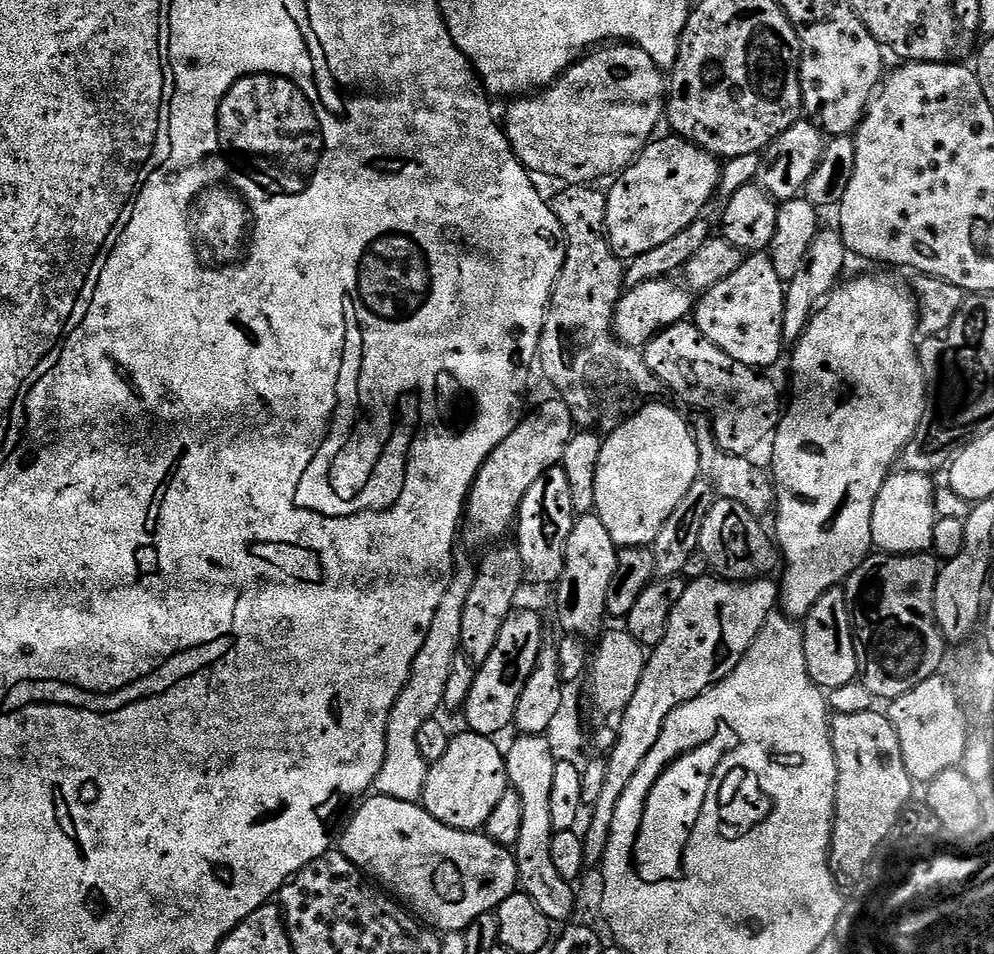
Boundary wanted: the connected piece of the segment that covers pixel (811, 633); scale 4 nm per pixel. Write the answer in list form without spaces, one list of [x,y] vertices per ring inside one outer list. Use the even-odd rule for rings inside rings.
[[[843,587],[832,588],[803,617],[804,653],[806,670],[821,690],[831,690],[853,683],[860,675],[856,639],[852,637],[852,610],[847,591]]]

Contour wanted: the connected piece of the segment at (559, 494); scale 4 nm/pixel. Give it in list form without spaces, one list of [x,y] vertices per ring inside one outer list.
[[[563,466],[546,470],[520,503],[520,515],[514,528],[515,547],[520,549],[524,571],[529,577],[541,580],[544,584],[555,585],[563,574],[566,558],[566,542],[570,538],[574,517],[574,498],[570,498],[570,481],[566,478]]]

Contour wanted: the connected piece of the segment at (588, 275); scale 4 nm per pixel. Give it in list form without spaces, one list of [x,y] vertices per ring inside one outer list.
[[[569,184],[567,186],[561,187],[561,192],[557,194],[556,197],[551,197],[550,203],[552,206],[552,209],[554,210],[554,214],[558,218],[558,222],[562,226],[562,230],[564,231],[564,240],[568,245],[566,246],[566,258],[564,259],[564,265],[562,266],[562,270],[560,271],[559,278],[556,279],[556,285],[552,287],[552,300],[548,303],[548,314],[544,317],[544,329],[542,330],[542,338],[540,339],[540,351],[538,353],[538,368],[540,364],[540,368],[542,371],[544,371],[544,376],[546,379],[549,380],[550,383],[553,384],[554,387],[557,388],[559,399],[562,399],[566,402],[566,406],[570,406],[570,410],[572,411],[572,419],[575,421],[577,425],[581,429],[584,430],[599,430],[601,433],[607,434],[609,432],[614,431],[615,428],[618,426],[622,426],[625,422],[625,420],[628,419],[628,417],[632,416],[636,413],[636,411],[649,399],[648,396],[651,394],[652,391],[655,390],[655,388],[658,388],[658,381],[655,376],[652,375],[652,371],[650,370],[650,366],[646,366],[646,362],[644,361],[643,355],[633,345],[630,344],[621,344],[619,340],[616,339],[614,335],[614,321],[616,318],[616,304],[620,300],[620,297],[622,293],[625,291],[624,287],[624,270],[625,265],[612,253],[612,247],[610,246],[610,242],[608,241],[608,228],[606,227],[606,206],[608,205],[608,197],[605,195],[603,191],[599,192],[599,187],[596,186],[589,186],[586,184]]]

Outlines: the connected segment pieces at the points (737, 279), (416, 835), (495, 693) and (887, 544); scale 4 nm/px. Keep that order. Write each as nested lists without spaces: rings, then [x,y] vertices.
[[[752,254],[742,266],[718,286],[708,289],[695,301],[694,323],[718,350],[730,354],[734,362],[742,362],[757,370],[769,370],[780,360],[786,341],[782,330],[784,290],[786,282],[774,270],[771,255]]]
[[[374,794],[364,803],[347,824],[338,840],[339,851],[359,870],[396,897],[421,923],[441,933],[461,933],[474,918],[495,911],[502,901],[517,891],[517,862],[515,853],[498,844],[482,832],[464,832],[438,822],[419,803],[402,802]]]
[[[517,607],[506,618],[498,642],[484,664],[479,665],[474,678],[474,690],[470,690],[468,701],[462,709],[468,715],[467,727],[480,736],[499,737],[499,732],[513,727],[516,718],[518,698],[526,690],[526,682],[540,657],[540,651],[546,647],[544,624],[532,608]]]
[[[900,470],[889,475],[878,490],[872,515],[872,543],[884,554],[924,554],[931,549],[936,514],[936,489],[933,477],[926,472]]]

